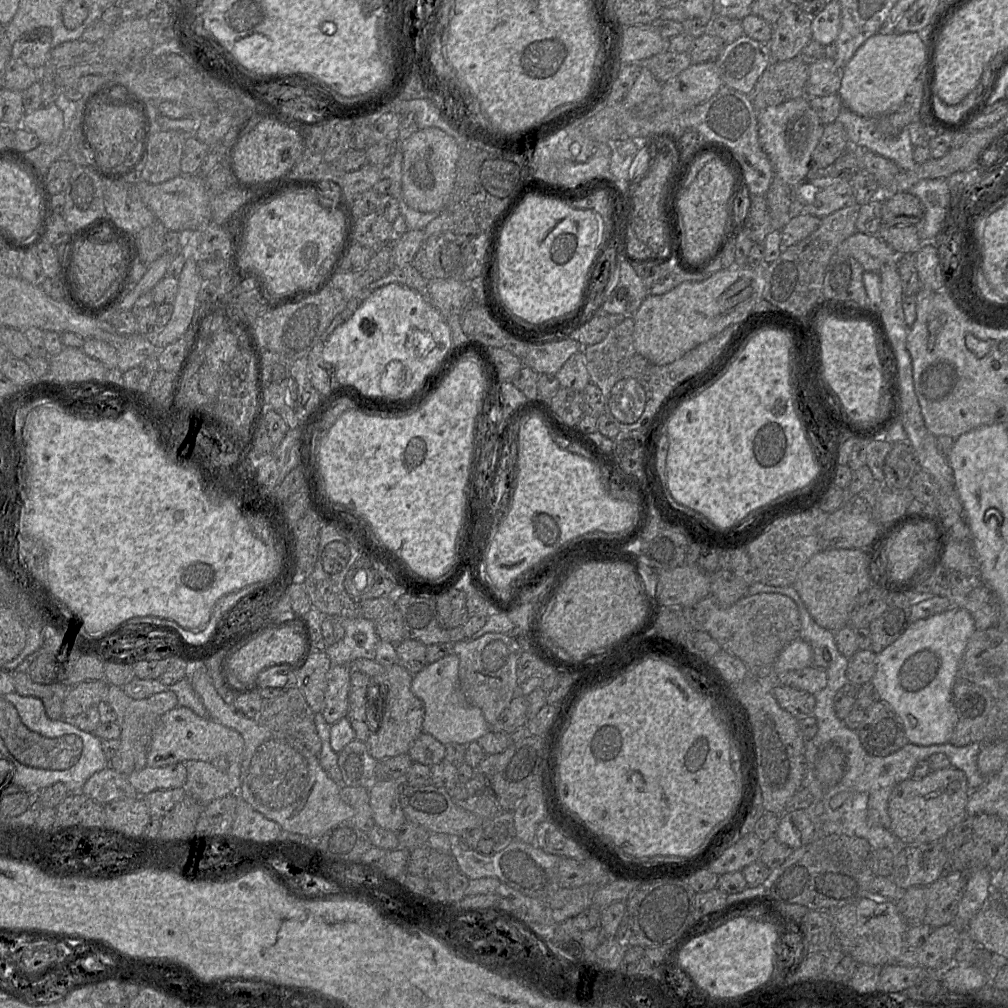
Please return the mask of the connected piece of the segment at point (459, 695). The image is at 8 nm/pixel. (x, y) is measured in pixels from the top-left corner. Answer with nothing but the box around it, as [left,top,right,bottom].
[411,653,490,745]

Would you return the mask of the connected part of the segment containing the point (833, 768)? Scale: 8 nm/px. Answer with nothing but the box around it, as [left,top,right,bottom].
[746,582,986,851]

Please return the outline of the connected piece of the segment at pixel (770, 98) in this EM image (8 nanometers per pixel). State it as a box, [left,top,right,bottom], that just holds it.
[749,58,808,112]

